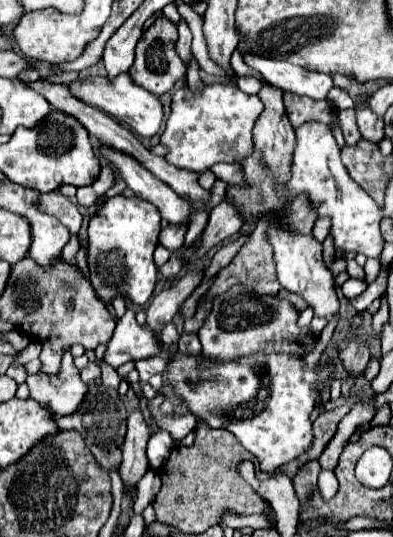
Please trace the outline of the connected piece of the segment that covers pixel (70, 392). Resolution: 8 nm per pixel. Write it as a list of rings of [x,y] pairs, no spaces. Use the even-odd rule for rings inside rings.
[[[71,349],[63,353],[61,373],[57,377],[35,373],[27,377],[27,385],[31,389],[31,397],[57,415],[75,413],[87,395],[87,385],[79,377]]]

